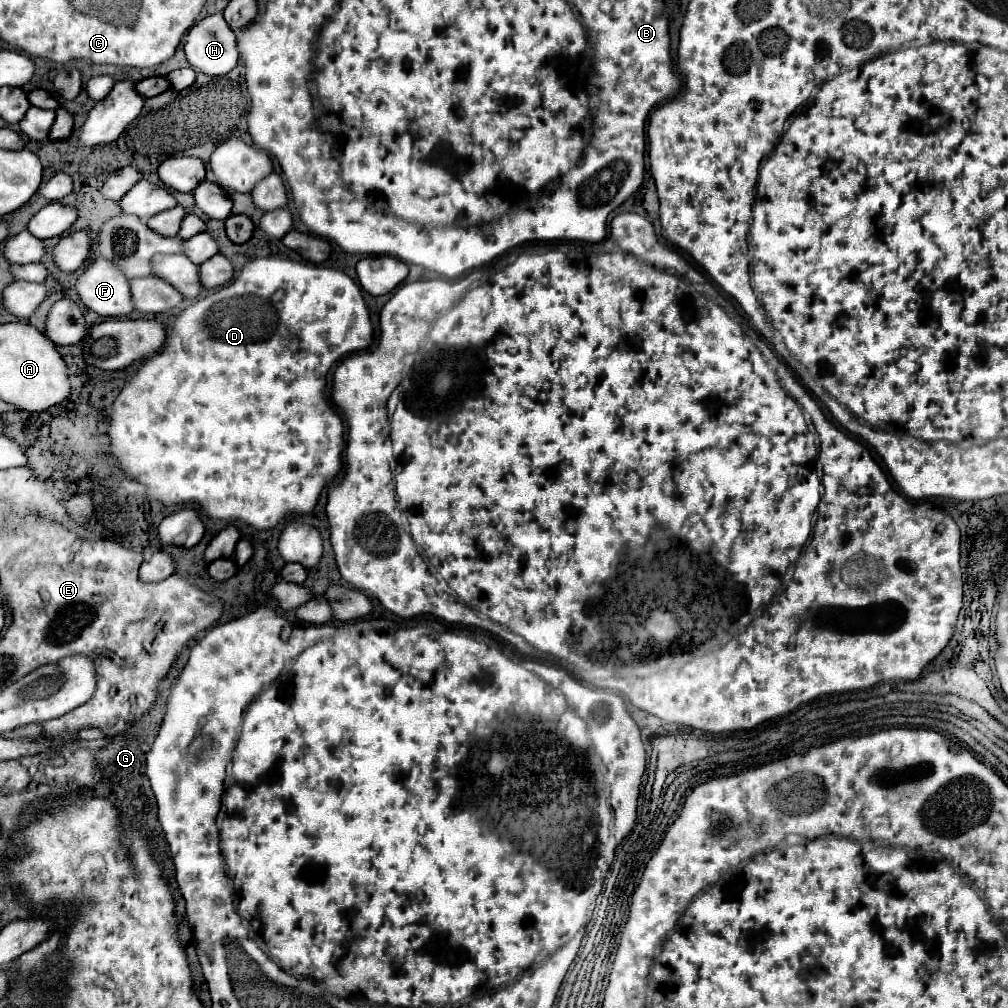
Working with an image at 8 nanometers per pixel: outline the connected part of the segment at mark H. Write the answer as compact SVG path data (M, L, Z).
M214 13L196 23L184 43L188 63L206 75L226 75L236 67L238 47L234 31L224 23L222 13Z

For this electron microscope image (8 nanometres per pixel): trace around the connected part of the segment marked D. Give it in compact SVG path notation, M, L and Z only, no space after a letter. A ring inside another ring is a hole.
M254 257L244 263L238 277L234 277L228 285L220 287L216 293L210 293L184 311L180 311L172 325L166 329L166 343L160 351L156 351L152 357L142 361L136 373L132 373L124 387L120 389L120 395L112 403L110 413L110 447L112 455L116 457L120 469L134 481L142 483L148 489L148 497L160 501L162 505L200 505L196 507L200 513L204 513L210 519L220 521L240 521L246 523L258 531L274 529L282 519L288 517L304 517L314 511L318 497L326 483L336 477L342 469L342 451L345 448L345 424L340 413L328 399L326 399L326 377L334 363L344 359L348 353L364 351L374 341L374 325L370 319L370 311L364 303L360 285L352 281L346 273L314 265L314 263L302 263L282 257Z

